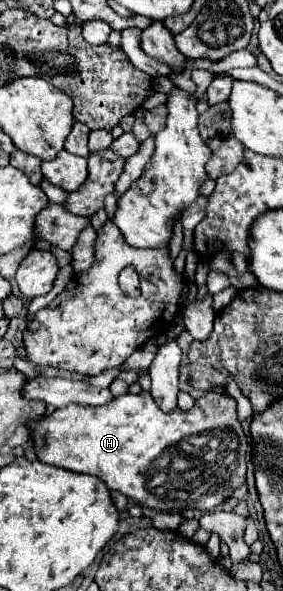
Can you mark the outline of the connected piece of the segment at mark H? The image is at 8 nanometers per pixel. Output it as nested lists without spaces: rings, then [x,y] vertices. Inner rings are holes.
[[[142,391],[138,395],[126,393],[98,407],[68,405],[64,409],[56,409],[52,415],[32,423],[30,429],[42,463],[100,477],[108,489],[120,491],[140,505],[162,513],[180,513],[184,509],[214,511],[214,507],[222,505],[246,483],[248,441],[236,415],[236,399],[224,391],[208,391],[204,397],[196,399],[190,411],[176,407],[168,413],[160,411],[150,391]]]

